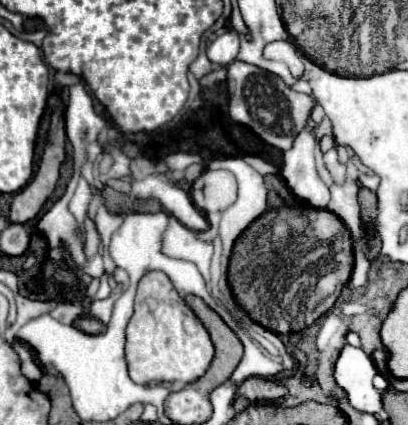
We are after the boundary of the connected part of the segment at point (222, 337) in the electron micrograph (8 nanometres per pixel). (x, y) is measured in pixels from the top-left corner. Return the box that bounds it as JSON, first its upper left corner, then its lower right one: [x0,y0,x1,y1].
[185,295,243,395]

